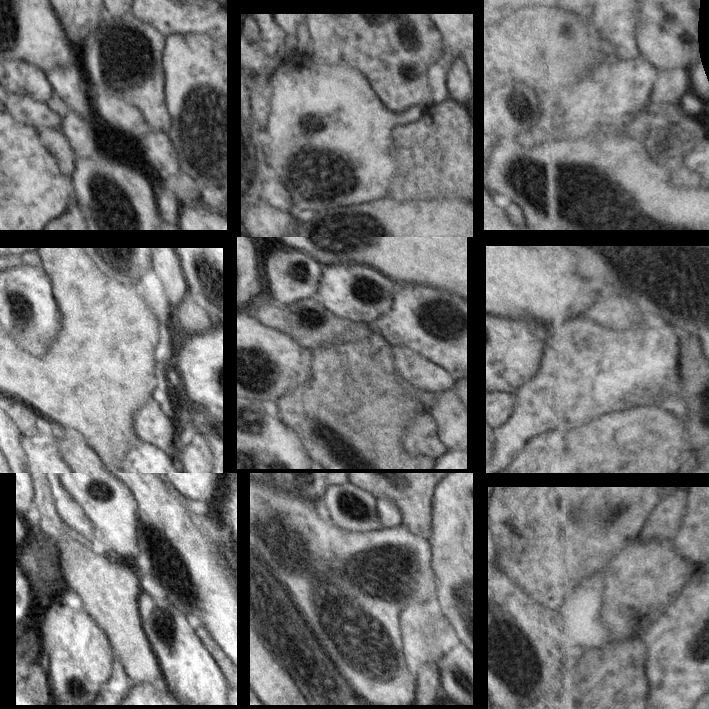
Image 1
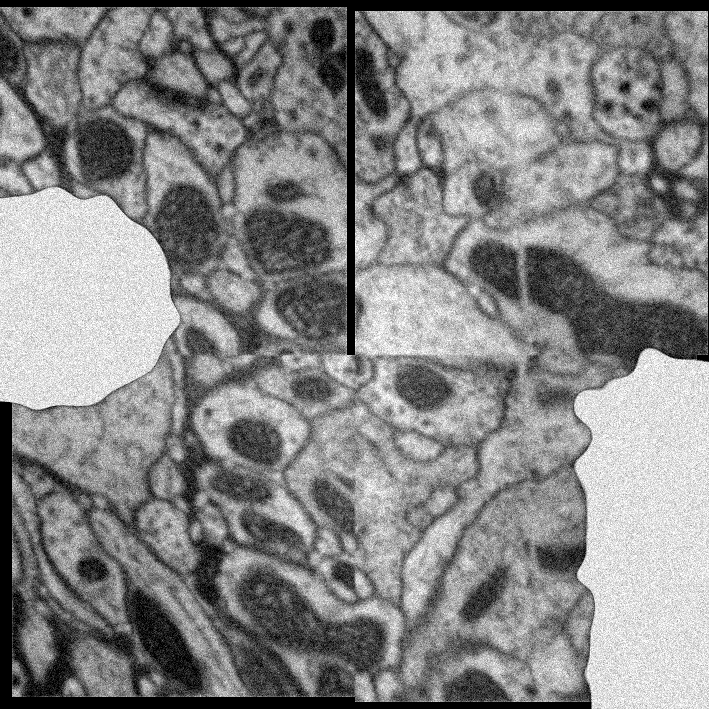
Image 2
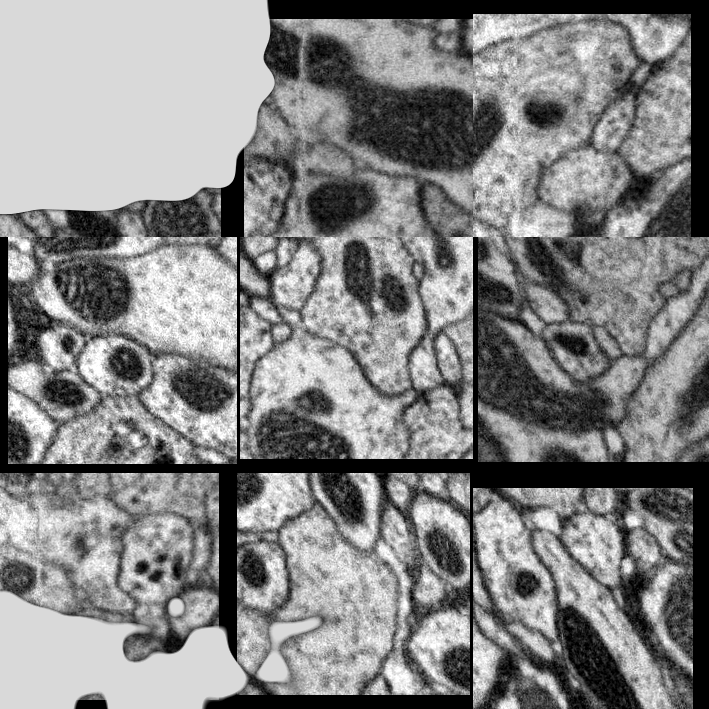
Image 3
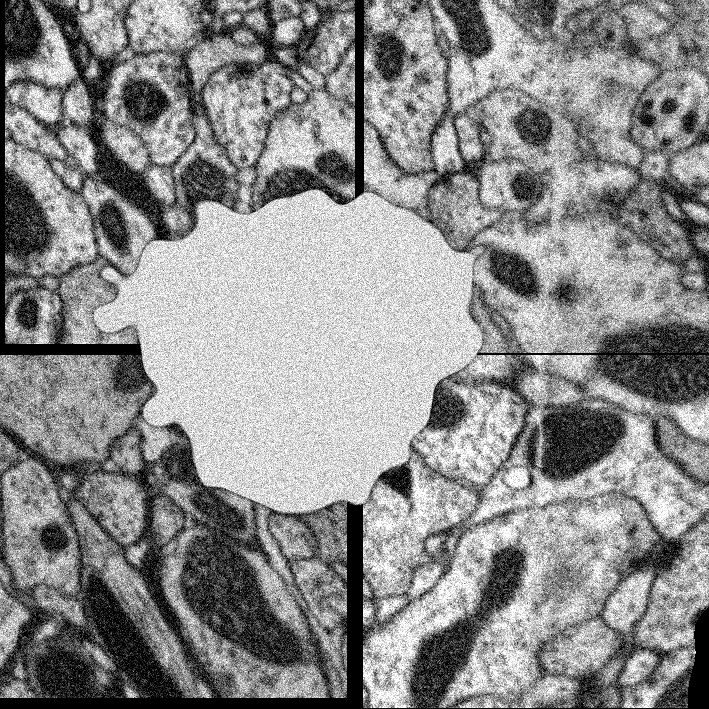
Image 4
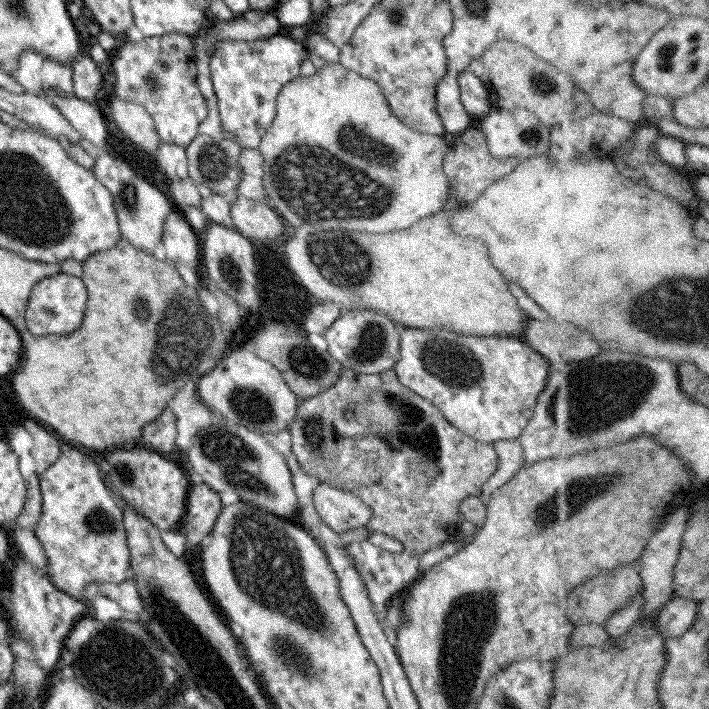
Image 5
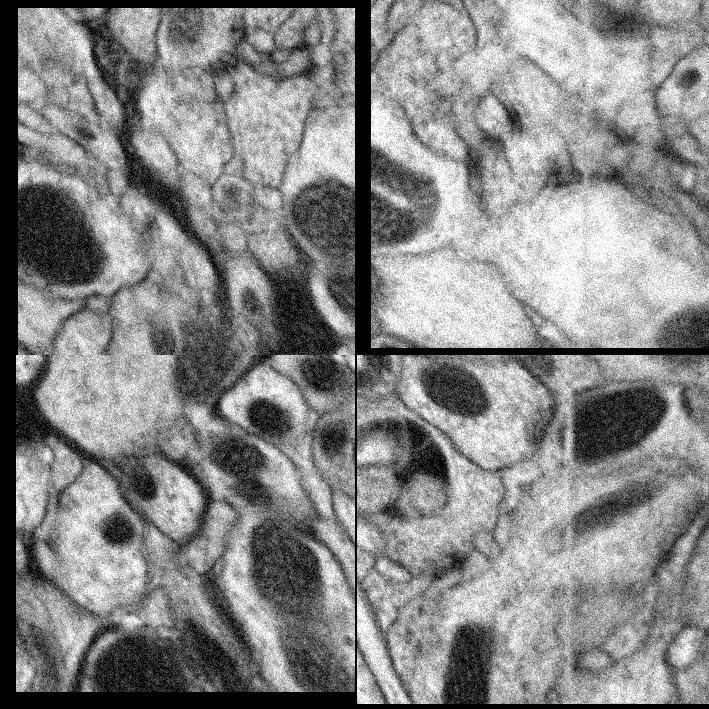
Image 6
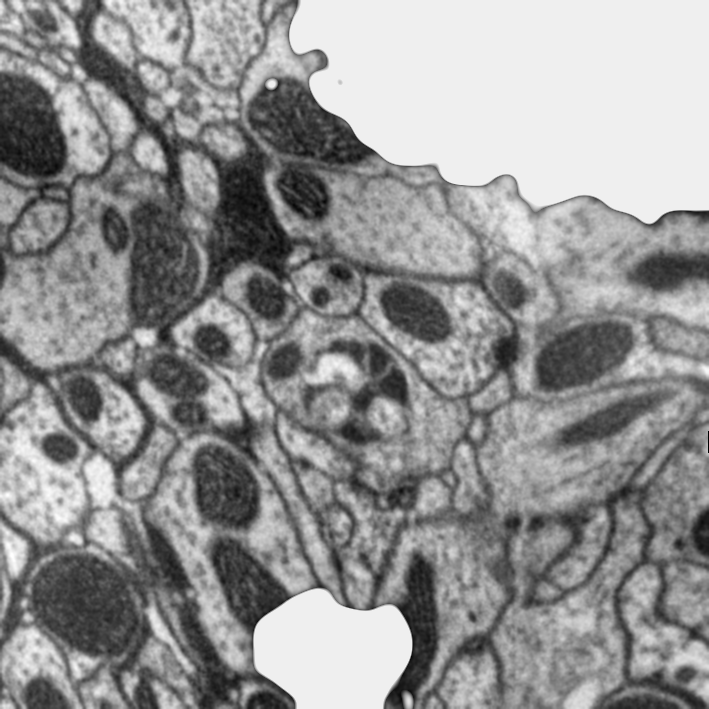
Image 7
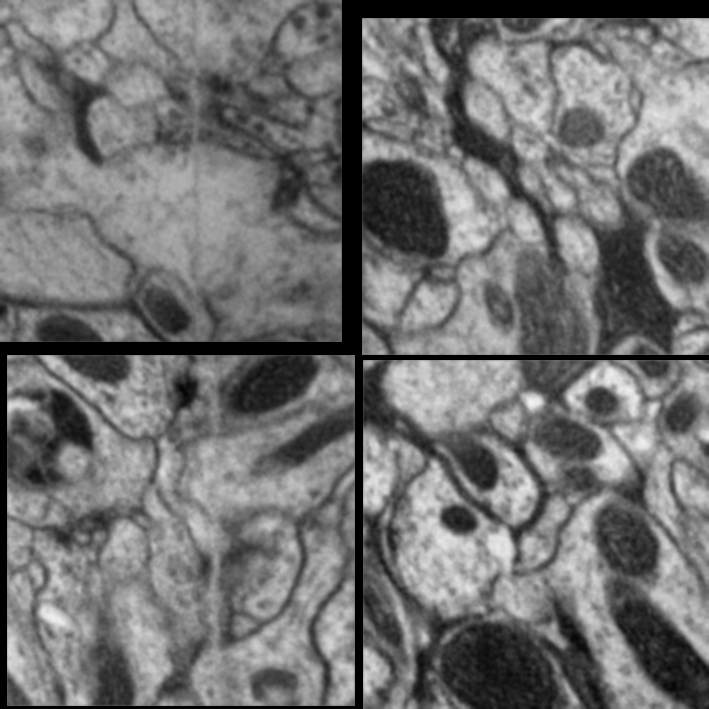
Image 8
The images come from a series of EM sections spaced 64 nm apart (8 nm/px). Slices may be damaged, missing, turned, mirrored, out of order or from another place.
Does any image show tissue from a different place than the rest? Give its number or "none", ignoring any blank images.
none

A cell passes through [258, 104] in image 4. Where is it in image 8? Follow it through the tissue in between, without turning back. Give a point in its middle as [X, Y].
[592, 114]

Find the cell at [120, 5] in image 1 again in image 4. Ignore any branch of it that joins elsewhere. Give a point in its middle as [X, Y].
[166, 19]

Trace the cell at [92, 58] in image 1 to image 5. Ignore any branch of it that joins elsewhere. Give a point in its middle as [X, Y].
[161, 72]

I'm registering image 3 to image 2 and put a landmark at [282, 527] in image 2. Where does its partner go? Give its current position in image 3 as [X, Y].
[503, 290]

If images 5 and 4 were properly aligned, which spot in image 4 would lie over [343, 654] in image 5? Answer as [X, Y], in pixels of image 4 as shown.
[291, 676]

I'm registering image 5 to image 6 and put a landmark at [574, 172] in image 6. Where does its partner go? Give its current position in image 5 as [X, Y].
[551, 144]

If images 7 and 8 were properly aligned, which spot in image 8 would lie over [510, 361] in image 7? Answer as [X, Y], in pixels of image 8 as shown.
[192, 398]

